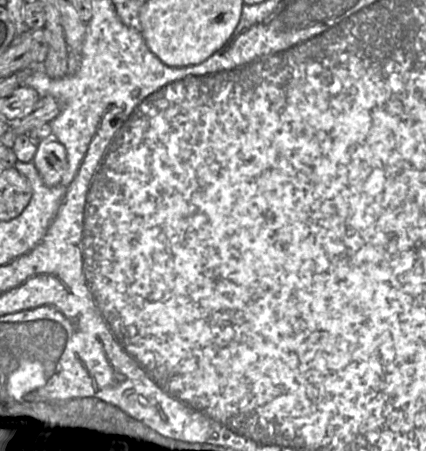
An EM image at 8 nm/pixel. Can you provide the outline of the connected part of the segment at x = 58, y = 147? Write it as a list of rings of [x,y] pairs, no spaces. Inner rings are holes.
[[[48,138],[38,144],[32,162],[47,186],[57,186],[68,168],[66,148],[56,138]]]

